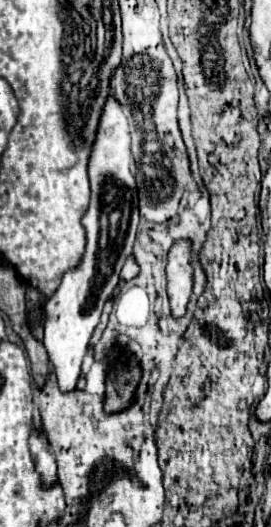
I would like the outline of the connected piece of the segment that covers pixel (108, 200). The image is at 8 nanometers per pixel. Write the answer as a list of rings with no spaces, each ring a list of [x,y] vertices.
[[[109,95],[97,137],[93,143],[93,153],[89,159],[89,181],[91,181],[91,203],[83,215],[83,227],[87,235],[87,245],[83,259],[77,267],[63,275],[59,289],[49,297],[45,305],[45,347],[51,355],[51,363],[57,373],[61,391],[71,391],[77,385],[81,373],[81,361],[85,357],[89,339],[99,325],[103,305],[111,297],[119,283],[121,267],[131,255],[135,231],[139,223],[137,209],[137,187],[133,167],[135,161],[129,149],[129,123],[119,103]]]

